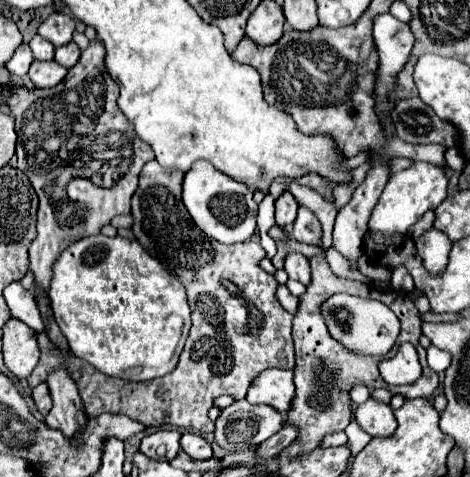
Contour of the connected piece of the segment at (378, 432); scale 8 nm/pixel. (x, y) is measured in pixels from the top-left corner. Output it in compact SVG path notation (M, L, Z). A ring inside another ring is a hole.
M373 398L355 408L355 420L373 438L389 438L397 430L393 410Z

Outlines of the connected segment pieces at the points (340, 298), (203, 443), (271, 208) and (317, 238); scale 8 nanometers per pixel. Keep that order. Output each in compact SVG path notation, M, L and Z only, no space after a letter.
M335 294L321 306L321 312L323 312L327 328L335 340L345 344L349 350L367 354L367 356L385 356L393 348L393 344L399 336L399 330L401 330L399 318L383 302L373 300L373 298Z
M183 432L181 448L195 460L209 460L213 456L211 444L201 434L195 432Z
M264 195L258 204L257 224L260 236L269 236L268 230L275 225L275 199L271 195Z
M301 206L297 220L293 222L291 234L297 242L319 246L321 244L321 222L317 220L317 216L309 208Z

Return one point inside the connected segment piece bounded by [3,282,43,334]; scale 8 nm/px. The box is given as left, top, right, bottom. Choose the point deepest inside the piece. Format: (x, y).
(20, 302)

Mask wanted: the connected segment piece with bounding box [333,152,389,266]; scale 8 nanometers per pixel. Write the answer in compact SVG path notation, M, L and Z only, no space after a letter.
M371 152L371 162L373 162L373 168L369 170L367 178L355 188L353 192L353 198L347 206L343 206L337 214L337 220L335 220L335 230L333 230L333 242L335 242L335 250L339 250L345 258L351 260L351 264L355 266L355 260L361 256L361 242L363 242L363 236L369 232L369 216L389 180L389 158L387 156L381 156L377 152Z

